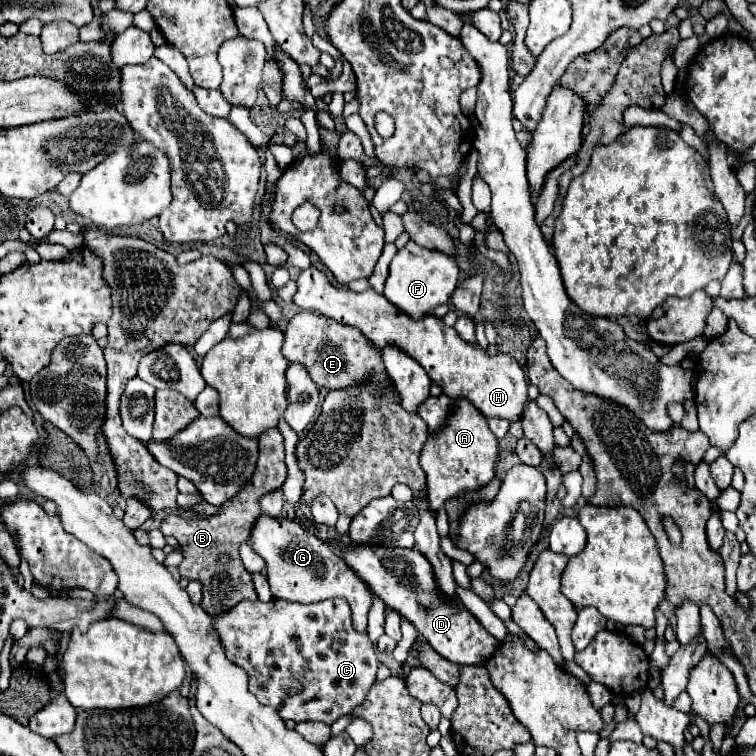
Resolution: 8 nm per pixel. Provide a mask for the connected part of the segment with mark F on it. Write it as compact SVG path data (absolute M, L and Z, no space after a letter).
M409 240L407 246L401 248L391 262L391 270L383 294L405 314L413 318L421 318L435 306L449 302L453 290L457 288L457 280L459 280L459 266L449 254L423 248Z

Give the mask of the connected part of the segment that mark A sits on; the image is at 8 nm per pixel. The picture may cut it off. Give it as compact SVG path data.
M453 402L453 414L441 430L431 432L421 448L421 468L427 476L427 498L429 506L439 510L445 500L453 498L463 490L477 490L495 476L495 462L499 458L499 442L487 426L487 418L469 402Z

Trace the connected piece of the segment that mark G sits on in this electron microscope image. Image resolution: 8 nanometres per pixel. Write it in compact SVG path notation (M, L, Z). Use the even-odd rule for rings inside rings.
M261 512L257 522L253 524L253 536L249 538L249 544L265 560L267 580L275 600L311 604L325 598L345 598L353 610L353 628L357 632L365 632L373 594L369 586L365 586L365 582L357 578L357 574L345 564L343 558L333 552L327 542L319 540L313 532L291 520L273 518Z

